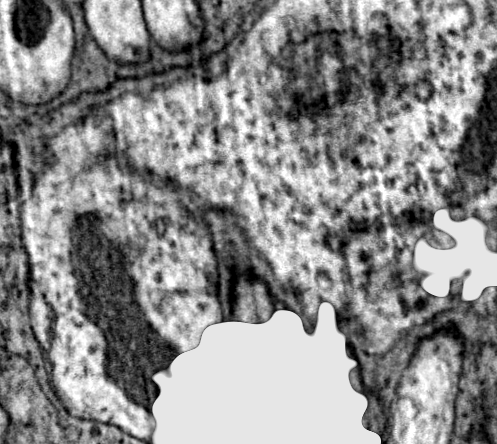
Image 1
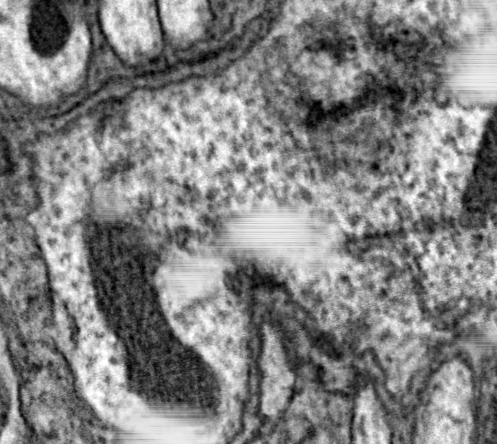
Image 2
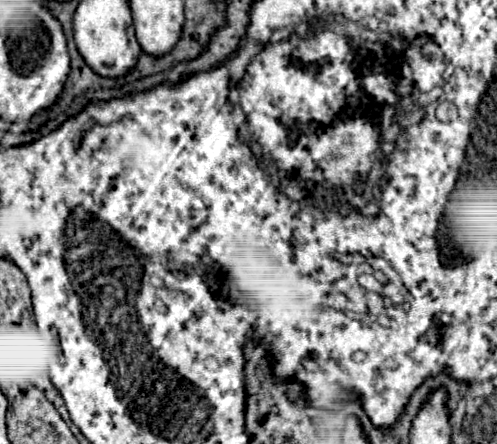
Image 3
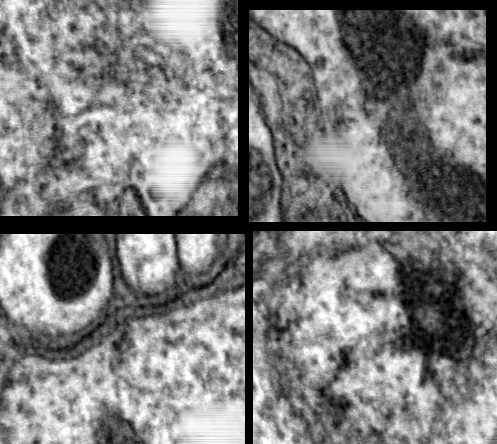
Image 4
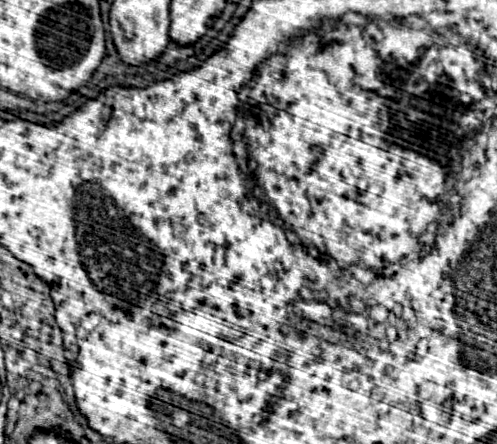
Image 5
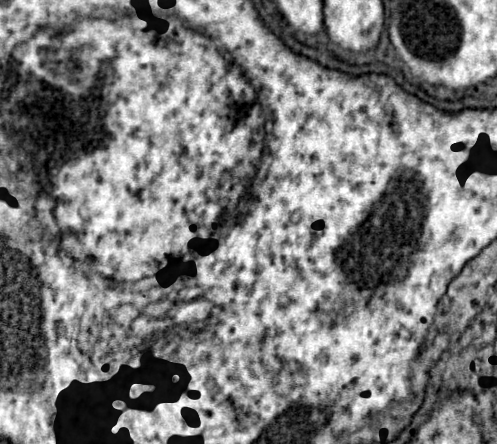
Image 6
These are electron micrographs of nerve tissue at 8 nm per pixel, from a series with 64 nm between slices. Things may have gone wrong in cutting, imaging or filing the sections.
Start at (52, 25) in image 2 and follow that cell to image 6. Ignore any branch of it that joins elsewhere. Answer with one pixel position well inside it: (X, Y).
(453, 29)

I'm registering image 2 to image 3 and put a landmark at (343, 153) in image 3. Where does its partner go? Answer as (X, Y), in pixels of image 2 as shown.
(363, 137)

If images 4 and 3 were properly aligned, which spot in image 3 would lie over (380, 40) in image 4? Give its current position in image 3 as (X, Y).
(100, 257)

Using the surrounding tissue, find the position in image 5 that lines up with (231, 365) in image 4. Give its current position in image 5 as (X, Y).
(217, 148)

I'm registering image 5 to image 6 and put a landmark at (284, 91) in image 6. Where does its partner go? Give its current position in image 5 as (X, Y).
(210, 92)

